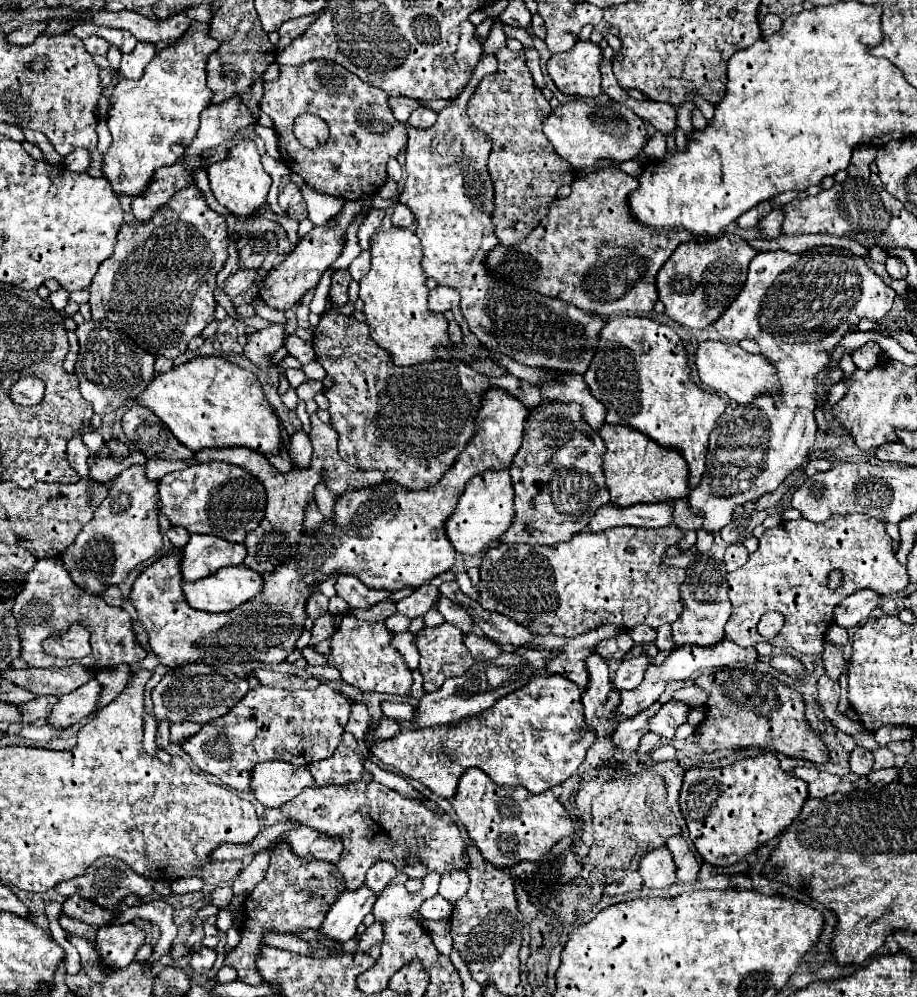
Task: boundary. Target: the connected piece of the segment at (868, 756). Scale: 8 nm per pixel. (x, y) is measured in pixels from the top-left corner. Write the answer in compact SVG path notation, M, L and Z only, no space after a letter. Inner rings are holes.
M856 747L850 755L850 771L858 777L866 777L872 771L874 765L874 757L870 751L866 751L864 747Z

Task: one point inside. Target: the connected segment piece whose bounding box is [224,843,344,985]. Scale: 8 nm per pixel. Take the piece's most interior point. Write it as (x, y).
(295, 894)

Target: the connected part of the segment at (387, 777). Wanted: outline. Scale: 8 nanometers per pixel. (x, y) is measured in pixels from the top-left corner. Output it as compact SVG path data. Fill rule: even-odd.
M368 757L368 769L370 769L370 773L374 775L374 781L384 783L384 785L390 787L390 789L396 789L396 791L402 793L404 797L412 797L412 799L420 799L420 801L422 801L422 795L420 795L418 791L414 791L400 775L390 773L390 771L384 771L384 769L378 767L370 757Z

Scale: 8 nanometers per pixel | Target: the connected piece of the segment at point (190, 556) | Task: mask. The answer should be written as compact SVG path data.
M190 535L190 541L182 551L184 581L204 579L220 567L242 563L246 557L244 545L230 543L214 535Z

